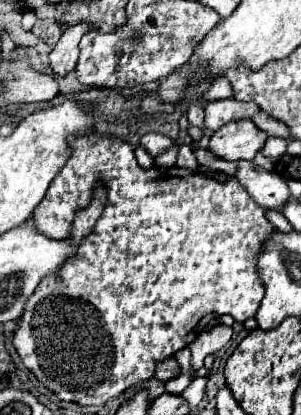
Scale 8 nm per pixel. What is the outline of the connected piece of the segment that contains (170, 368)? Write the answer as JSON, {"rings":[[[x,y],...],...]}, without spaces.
{"rings":[[[172,356],[172,358],[166,358],[166,360],[158,362],[158,366],[156,366],[156,374],[154,374],[154,376],[156,376],[158,380],[166,382],[166,380],[174,378],[178,372],[180,372],[180,368],[178,368],[178,362],[176,362],[176,358]]]}

